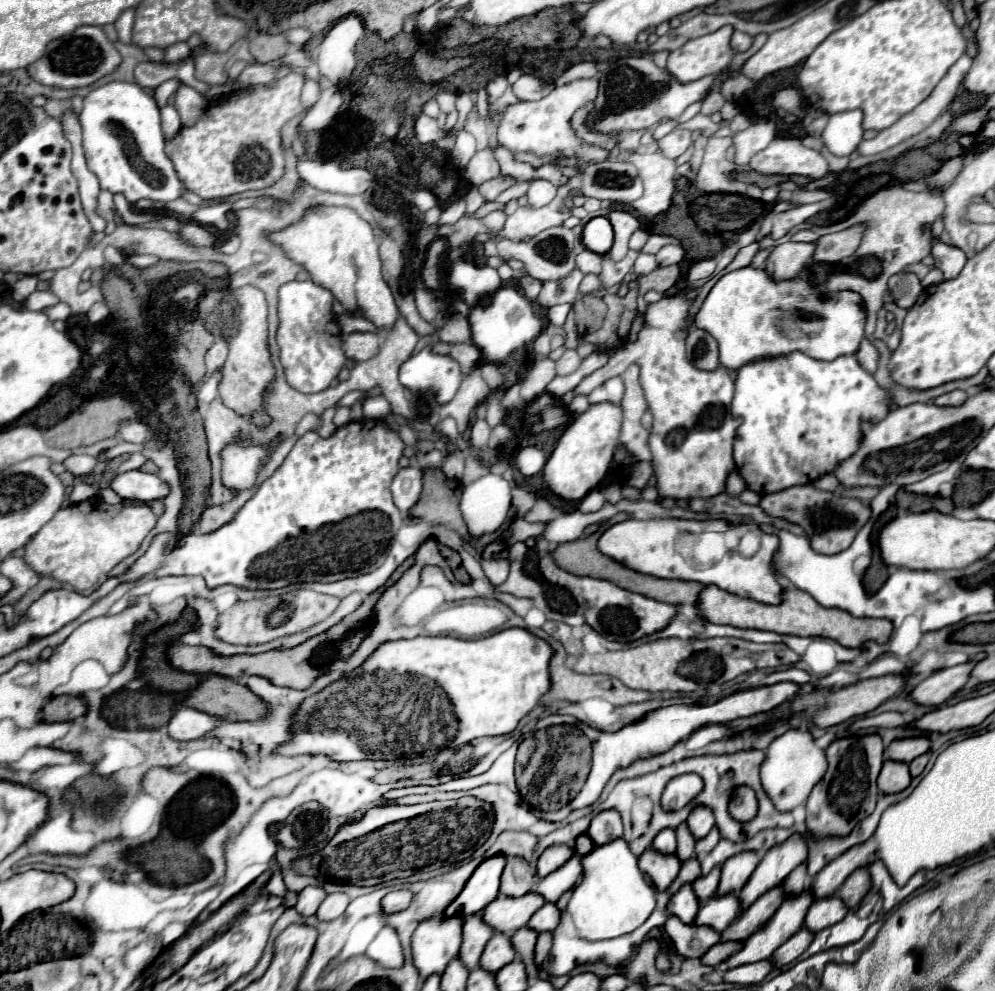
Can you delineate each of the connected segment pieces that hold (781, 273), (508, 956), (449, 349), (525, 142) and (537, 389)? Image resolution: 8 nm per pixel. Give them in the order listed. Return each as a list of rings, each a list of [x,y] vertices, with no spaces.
[[[784,242],[770,252],[766,260],[766,272],[774,280],[796,278],[798,272],[812,264],[812,254],[816,250],[816,242]]]
[[[494,932],[494,936],[486,944],[486,950],[480,958],[480,966],[488,972],[498,972],[502,966],[510,964],[514,958],[516,958],[516,950],[512,946],[510,936]]]
[[[436,342],[434,350],[442,352],[442,354],[452,354],[460,362],[464,374],[472,372],[478,366],[478,362],[482,360],[482,354],[474,344],[444,344],[444,342]]]
[[[590,78],[590,80],[574,80],[570,84],[558,86],[554,88],[548,96],[544,96],[538,102],[520,102],[514,106],[508,106],[500,118],[498,124],[498,140],[504,148],[508,148],[510,152],[536,152],[536,154],[550,154],[554,158],[560,156],[578,156],[590,162],[602,162],[608,158],[608,152],[600,150],[600,148],[592,148],[582,144],[576,136],[574,130],[570,128],[570,118],[572,114],[588,100],[594,100],[598,92],[598,80]]]
[[[544,358],[544,360],[534,362],[534,366],[528,370],[524,380],[520,382],[520,396],[522,396],[522,400],[530,402],[532,398],[540,396],[546,390],[546,386],[552,382],[554,376],[556,376],[554,360]]]

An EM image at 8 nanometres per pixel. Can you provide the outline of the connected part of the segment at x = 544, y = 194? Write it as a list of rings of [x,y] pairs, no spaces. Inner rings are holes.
[[[534,180],[530,184],[530,190],[528,190],[526,198],[528,198],[528,204],[532,208],[540,208],[540,206],[546,206],[548,202],[552,202],[556,198],[556,192],[558,192],[558,186],[554,186],[552,182]]]

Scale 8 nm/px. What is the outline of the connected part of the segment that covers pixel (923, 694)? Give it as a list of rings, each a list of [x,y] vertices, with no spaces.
[[[964,662],[948,668],[940,668],[920,684],[916,684],[910,692],[910,698],[922,706],[940,706],[952,694],[956,694],[968,680],[976,662]]]

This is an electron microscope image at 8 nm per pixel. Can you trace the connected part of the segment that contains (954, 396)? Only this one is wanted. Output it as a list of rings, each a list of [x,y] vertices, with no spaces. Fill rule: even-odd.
[[[954,390],[954,392],[948,392],[948,394],[942,394],[934,400],[936,406],[962,406],[966,402],[968,394],[964,390]]]

